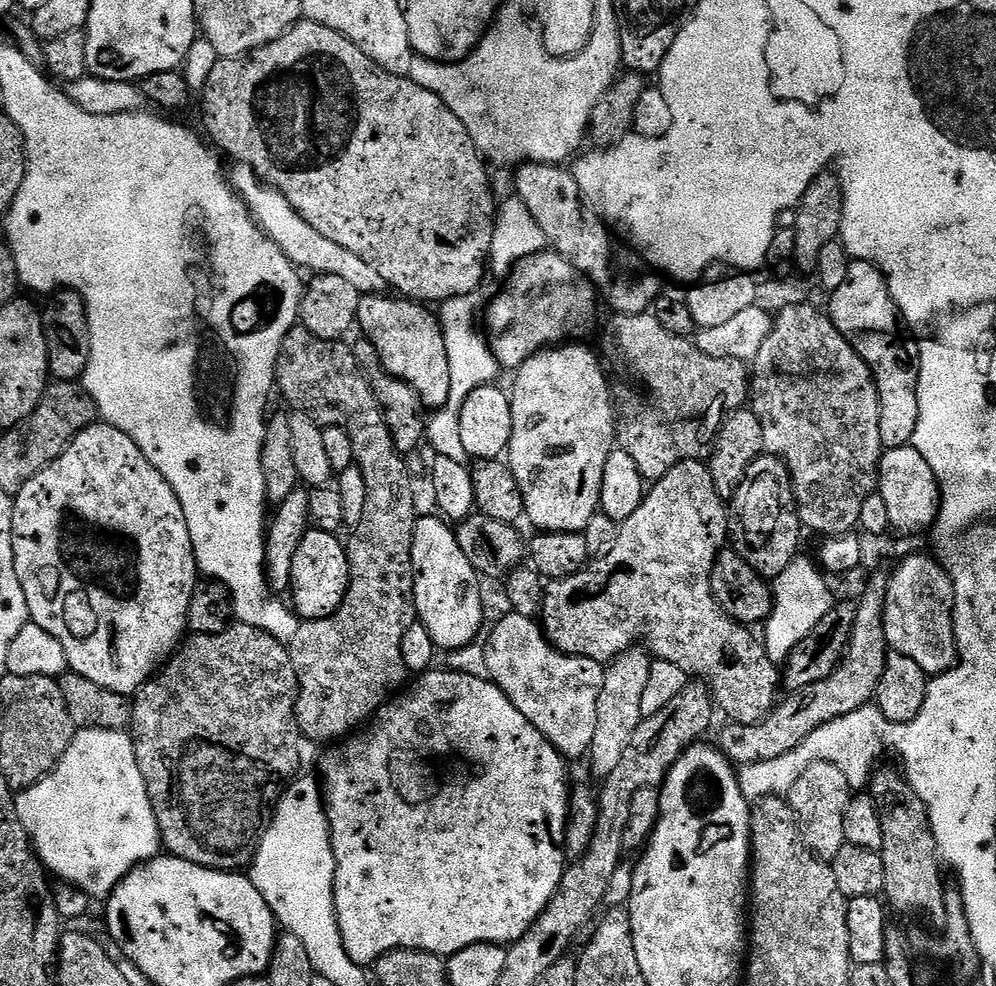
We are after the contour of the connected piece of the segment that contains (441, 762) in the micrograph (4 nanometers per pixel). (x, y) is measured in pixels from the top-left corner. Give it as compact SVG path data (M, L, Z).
M447 670L436 671L423 673L412 689L409 687L403 694L389 699L367 727L329 747L332 749L320 760L322 795L336 854L336 917L346 952L356 964L375 965L395 948L413 948L419 952L432 952L441 958L451 958L454 953L475 944L511 946L547 910L564 877L564 842L570 819L569 761L512 705L508 695L491 679L483 680Z

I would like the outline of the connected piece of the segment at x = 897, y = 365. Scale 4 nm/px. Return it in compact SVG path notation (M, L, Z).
M853 263L849 270L849 277L835 293L830 305L832 321L842 330L842 334L870 362L876 375L876 382L880 385L880 405L882 406L882 438L885 445L897 448L903 444L911 445L916 438L916 427L920 421L918 410L918 382L922 382L922 346L918 334L914 334L914 326L910 318L902 310L902 306L894 298L886 278L877 268L869 264Z

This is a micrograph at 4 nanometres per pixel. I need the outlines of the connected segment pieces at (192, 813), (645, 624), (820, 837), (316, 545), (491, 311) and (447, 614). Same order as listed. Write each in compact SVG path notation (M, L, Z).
M233 623L232 627L218 634L193 635L163 665L162 670L141 686L132 700L132 722L130 735L136 741L136 757L142 776L152 799L152 809L160 826L162 844L171 855L179 860L194 862L203 868L213 868L219 872L240 872L247 869L260 848L264 836L276 811L276 804L283 796L285 788L296 779L300 768L300 740L302 733L296 721L296 703L300 697L298 674L294 670L291 651L285 641L275 640L266 630L249 624Z
M683 460L674 465L669 472L665 472L649 487L644 501L620 524L618 540L614 542L612 548L599 553L595 558L589 559L588 564L578 574L566 577L565 580L549 580L544 589L544 605L540 607L539 619L547 640L560 652L565 652L567 656L585 656L591 660L601 662L611 662L617 656L635 648L640 640L649 640L652 643L650 652L655 659L665 660L673 665L681 673L689 672L689 677L699 678L714 686L714 700L724 712L728 712L727 719L738 724L760 724L772 712L778 703L778 697L782 692L782 672L771 658L768 651L764 649L763 643L759 639L755 640L751 636L749 629L741 624L739 620L733 620L724 607L716 601L716 595L712 592L712 571L716 565L716 557L720 555L722 549L730 540L730 512L726 507L725 497L721 496L716 488L712 476L708 473L707 467L698 460Z
M818 762L798 778L798 782L792 787L791 795L796 796L794 807L799 823L806 833L808 847L820 859L831 862L846 842L844 839L846 810L854 795L846 774L842 774L842 770L831 762Z
M310 530L304 535L294 554L290 597L292 596L291 603L301 621L333 616L346 598L348 587L352 584L352 567L348 561L345 541L339 540L340 538L334 532Z
M484 295L464 296L460 300L450 300L443 305L442 315L446 322L446 334L450 338L450 358L454 358L454 386L452 393L441 399L437 403L440 405L437 408L435 405L428 413L427 439L432 440L433 453L436 456L452 458L471 470L476 468L478 460L461 440L463 408L475 391L485 386L507 389L514 380L513 363L508 359L494 333L498 300L496 304L494 297Z
M439 515L420 516L414 526L412 568L416 571L416 614L419 623L430 630L437 649L451 650L473 643L484 624L484 596L480 593L482 577L462 554L456 529Z

